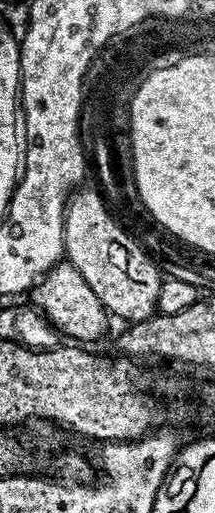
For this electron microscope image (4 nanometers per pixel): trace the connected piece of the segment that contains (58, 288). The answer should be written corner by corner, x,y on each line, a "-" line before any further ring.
60,261
47,275
42,276
33,288
33,306
42,312
42,316
53,325
59,336
77,341
82,345
90,345
93,339
98,339
106,331
108,312
102,302
92,293
88,281
69,261

